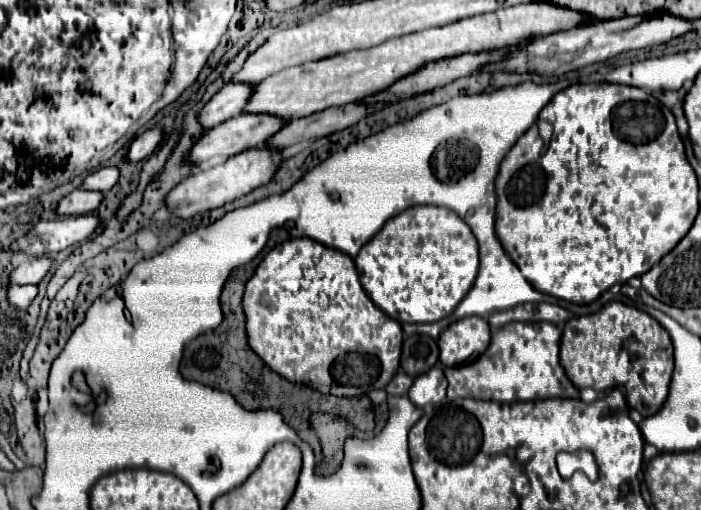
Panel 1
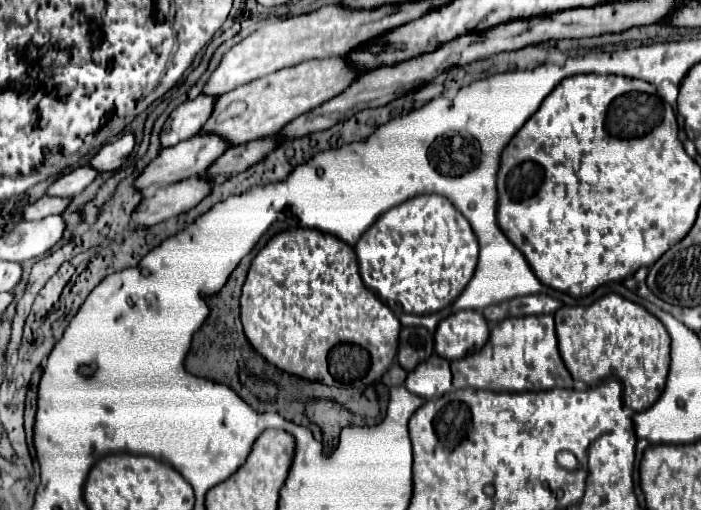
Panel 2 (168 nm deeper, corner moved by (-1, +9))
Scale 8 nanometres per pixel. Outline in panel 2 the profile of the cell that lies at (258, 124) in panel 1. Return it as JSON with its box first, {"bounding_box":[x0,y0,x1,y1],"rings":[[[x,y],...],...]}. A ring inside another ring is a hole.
{"bounding_box":[133,136,229,190],"rings":[[[193,136],[193,138],[189,138],[189,140],[185,140],[185,142],[181,142],[181,144],[177,144],[177,146],[171,146],[171,148],[165,148],[165,150],[161,150],[159,152],[159,156],[157,158],[153,158],[147,166],[145,166],[145,170],[135,178],[135,182],[133,182],[133,188],[135,190],[145,190],[145,188],[149,188],[149,186],[153,186],[153,184],[175,184],[175,182],[181,182],[181,180],[189,180],[189,178],[193,178],[193,176],[199,176],[201,172],[205,172],[207,168],[209,168],[209,164],[213,164],[225,150],[229,148],[229,144],[223,140],[223,138],[219,138],[219,136]]]}

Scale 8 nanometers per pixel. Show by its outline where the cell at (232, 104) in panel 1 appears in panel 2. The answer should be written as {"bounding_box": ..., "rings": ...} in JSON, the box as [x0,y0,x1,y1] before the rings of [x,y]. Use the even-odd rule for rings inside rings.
{"bounding_box":[161,96,217,148],"rings":[[[197,96],[191,102],[185,102],[181,106],[177,106],[169,120],[165,122],[163,130],[161,130],[161,148],[169,148],[175,146],[183,140],[189,140],[193,134],[199,132],[199,128],[207,122],[207,118],[211,116],[213,104],[217,98],[211,96]]]}

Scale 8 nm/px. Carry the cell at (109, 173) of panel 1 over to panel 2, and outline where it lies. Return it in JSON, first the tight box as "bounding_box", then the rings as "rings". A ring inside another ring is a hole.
{"bounding_box":[47,166,97,198],"rings":[[[89,166],[83,168],[75,168],[63,176],[59,176],[49,188],[47,194],[49,196],[59,196],[59,198],[73,198],[75,194],[83,192],[85,186],[89,186],[93,182],[93,178],[97,176],[97,172]]]}

